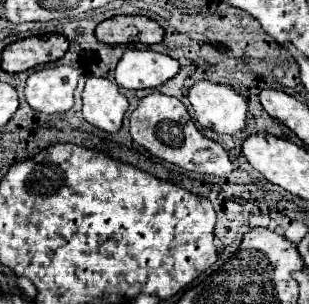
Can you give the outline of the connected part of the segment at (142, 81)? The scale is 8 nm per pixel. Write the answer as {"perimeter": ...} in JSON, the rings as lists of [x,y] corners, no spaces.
{"perimeter":[[[130,49],[118,61],[114,79],[122,89],[158,89],[176,77],[180,65],[176,59],[148,49]]]}

